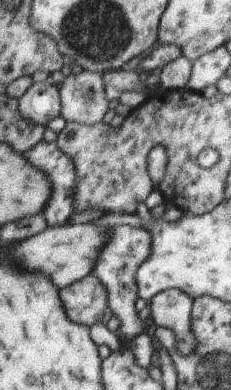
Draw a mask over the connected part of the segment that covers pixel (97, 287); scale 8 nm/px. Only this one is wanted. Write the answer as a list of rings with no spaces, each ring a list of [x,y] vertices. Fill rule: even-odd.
[[[89,274],[75,284],[59,289],[67,317],[86,326],[98,323],[108,305],[107,289],[98,277]]]

